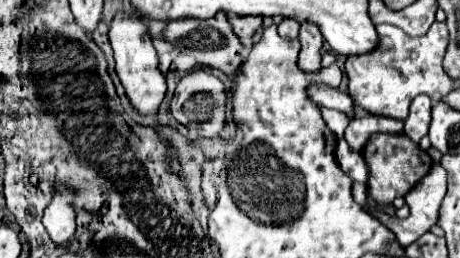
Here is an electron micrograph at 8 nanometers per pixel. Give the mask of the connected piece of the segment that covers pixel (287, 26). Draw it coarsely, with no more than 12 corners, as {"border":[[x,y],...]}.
{"border":[[295,19],[279,23],[279,35],[283,39],[297,39],[301,25]]}

